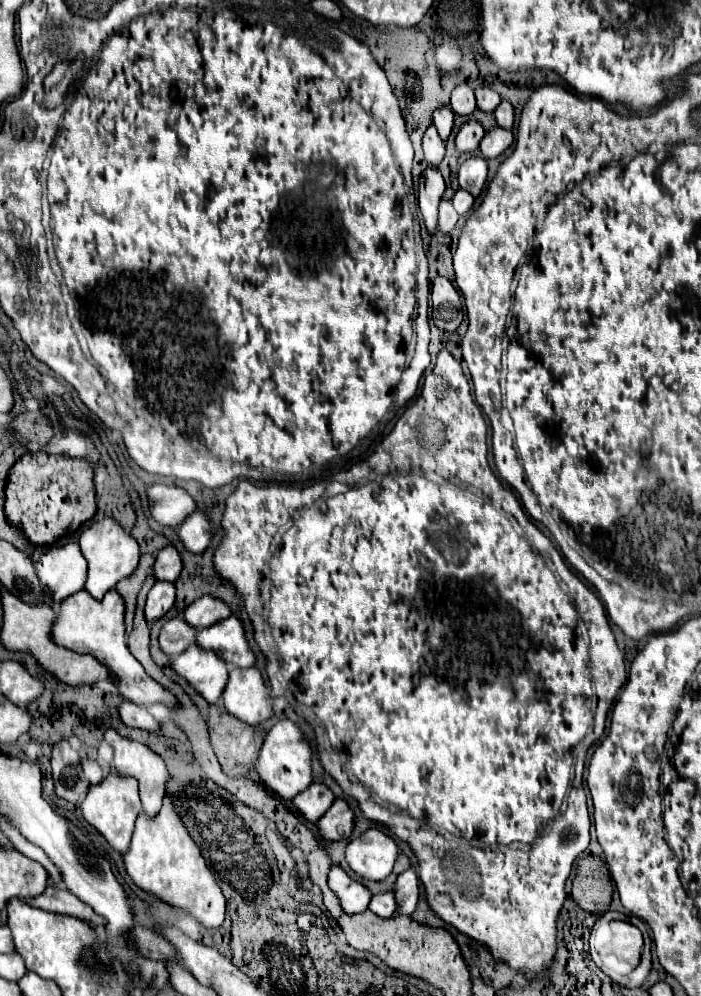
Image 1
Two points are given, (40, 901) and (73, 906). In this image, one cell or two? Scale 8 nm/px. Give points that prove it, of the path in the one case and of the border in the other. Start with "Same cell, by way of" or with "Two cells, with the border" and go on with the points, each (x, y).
Same cell, by way of (57, 903)

